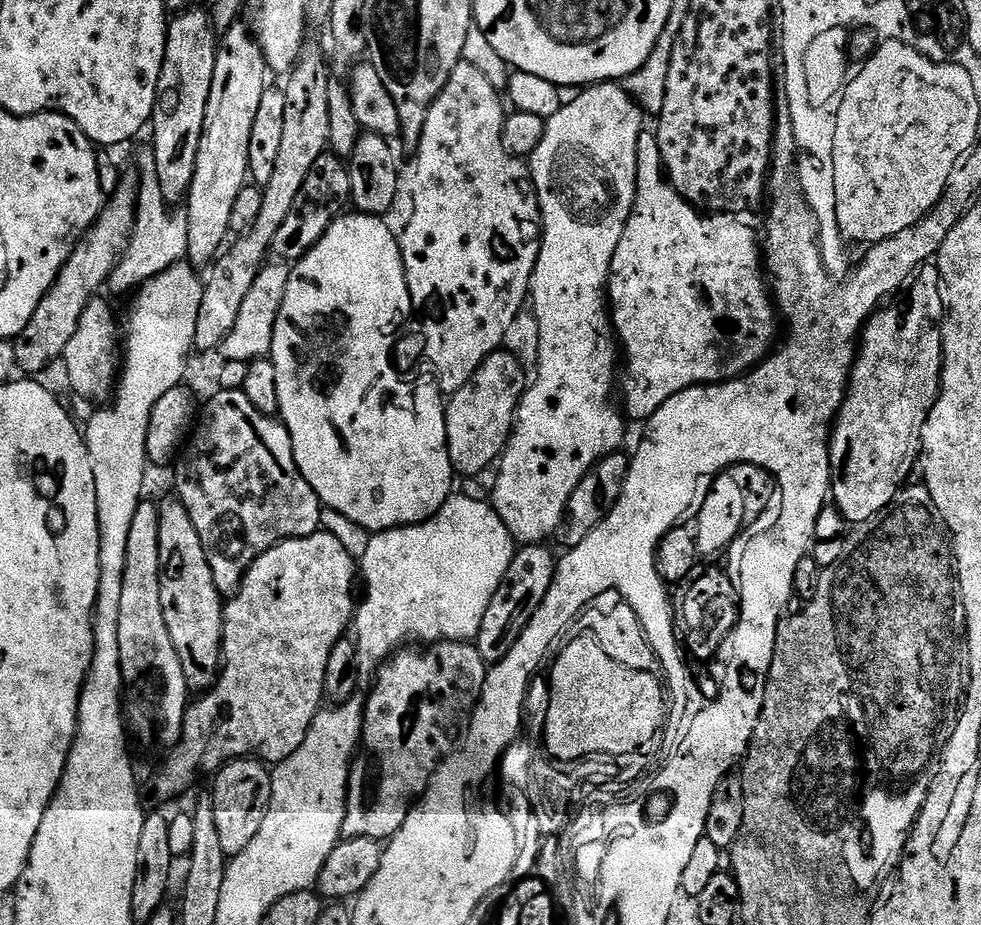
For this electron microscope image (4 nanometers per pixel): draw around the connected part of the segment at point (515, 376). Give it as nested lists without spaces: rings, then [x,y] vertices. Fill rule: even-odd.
[[[505,350],[491,352],[466,386],[451,393],[446,404],[448,453],[452,467],[464,476],[476,476],[499,461],[508,446],[516,409],[526,391],[524,368]]]

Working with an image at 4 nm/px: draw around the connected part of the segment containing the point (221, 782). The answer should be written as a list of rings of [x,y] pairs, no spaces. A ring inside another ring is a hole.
[[[255,758],[232,760],[215,773],[210,799],[214,810],[214,826],[218,826],[218,838],[222,841],[225,857],[236,856],[258,834],[262,818],[272,797],[272,772]]]

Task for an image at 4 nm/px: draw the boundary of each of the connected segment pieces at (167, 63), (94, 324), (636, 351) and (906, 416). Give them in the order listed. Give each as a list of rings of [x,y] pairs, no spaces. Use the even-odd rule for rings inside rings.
[[[183,11],[169,21],[162,74],[158,78],[150,121],[150,150],[156,159],[158,186],[162,186],[164,199],[172,206],[187,197],[194,178],[198,146],[202,142],[202,130],[206,122],[206,102],[210,102],[210,82],[214,82],[218,47],[218,35],[211,27],[209,15],[205,11],[192,11]]]
[[[100,296],[92,298],[79,319],[78,326],[67,343],[62,357],[71,388],[82,398],[97,404],[105,403],[113,395],[118,378],[118,336],[116,322],[109,306]]]
[[[645,130],[641,132],[636,147],[636,201],[632,207],[630,218],[626,222],[626,230],[616,247],[606,289],[606,296],[610,301],[610,323],[619,347],[622,349],[623,363],[624,360],[628,363],[628,369],[625,372],[623,369],[622,372],[622,392],[624,388],[625,409],[623,408],[623,411],[629,421],[647,421],[648,417],[653,416],[671,396],[684,392],[693,386],[719,384],[725,380],[734,380],[738,376],[743,376],[744,373],[752,371],[765,356],[773,351],[778,340],[778,332],[776,336],[778,309],[770,295],[769,285],[766,283],[766,272],[762,267],[762,248],[758,243],[758,232],[756,234],[750,225],[743,224],[740,220],[743,219],[736,214],[705,214],[693,208],[687,200],[683,200],[662,171],[660,147],[656,141],[655,131]]]
[[[929,262],[916,273],[914,279],[907,285],[908,297],[901,302],[897,308],[892,306],[883,307],[883,315],[874,315],[868,318],[864,331],[858,340],[858,351],[855,360],[852,361],[852,375],[848,378],[848,391],[844,393],[844,399],[840,402],[840,411],[830,428],[830,447],[828,456],[832,460],[832,486],[830,489],[830,500],[834,507],[840,511],[842,518],[847,520],[849,525],[859,526],[865,524],[870,518],[878,515],[883,508],[889,508],[892,499],[900,493],[900,489],[909,483],[908,475],[912,467],[917,467],[918,457],[921,455],[920,439],[926,418],[936,401],[936,395],[940,392],[940,369],[944,366],[944,333],[942,325],[944,322],[944,299],[940,293],[942,285],[940,282],[940,269],[935,263]]]

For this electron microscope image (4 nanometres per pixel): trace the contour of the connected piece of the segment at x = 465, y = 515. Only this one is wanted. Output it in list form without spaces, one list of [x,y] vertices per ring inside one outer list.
[[[459,494],[449,496],[447,502],[441,506],[436,516],[432,516],[421,524],[408,524],[405,528],[391,528],[385,532],[377,532],[370,535],[362,526],[350,522],[350,518],[346,518],[346,514],[338,514],[333,508],[324,508],[321,511],[320,528],[323,531],[334,534],[334,538],[338,538],[338,542],[342,542],[342,546],[346,546],[346,550],[353,558],[359,558],[358,572],[361,577],[364,575],[364,584],[368,587],[364,592],[364,601],[361,604],[359,601],[358,607],[354,612],[356,663],[361,669],[369,668],[369,670],[375,670],[397,650],[403,649],[405,646],[419,645],[416,644],[419,640],[422,642],[421,645],[424,646],[431,646],[442,640],[471,641],[478,634],[479,627],[482,626],[482,618],[485,618],[487,607],[490,606],[490,600],[494,597],[498,586],[502,585],[502,580],[506,577],[506,570],[509,569],[514,555],[514,541],[510,530],[506,530],[502,518],[498,518],[498,514],[492,509],[491,503],[487,499],[475,500],[472,496],[459,496]]]

